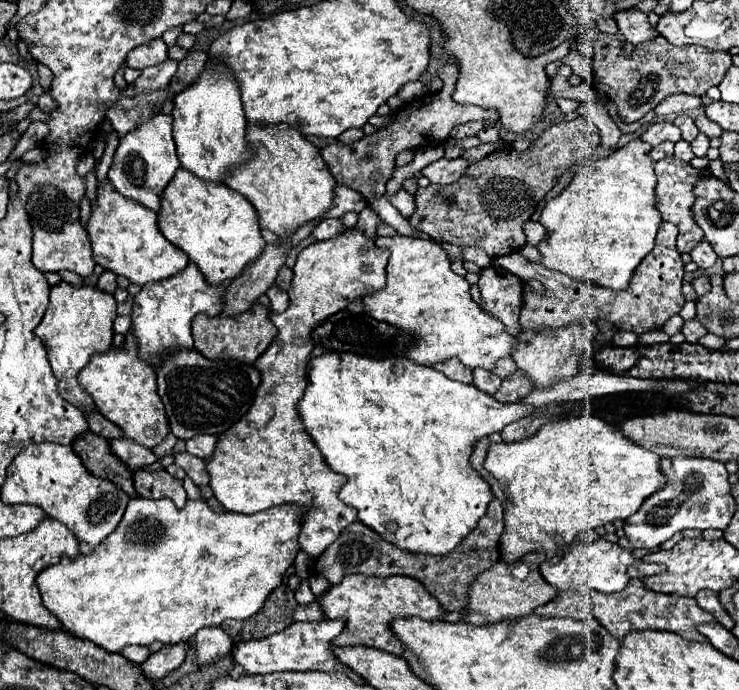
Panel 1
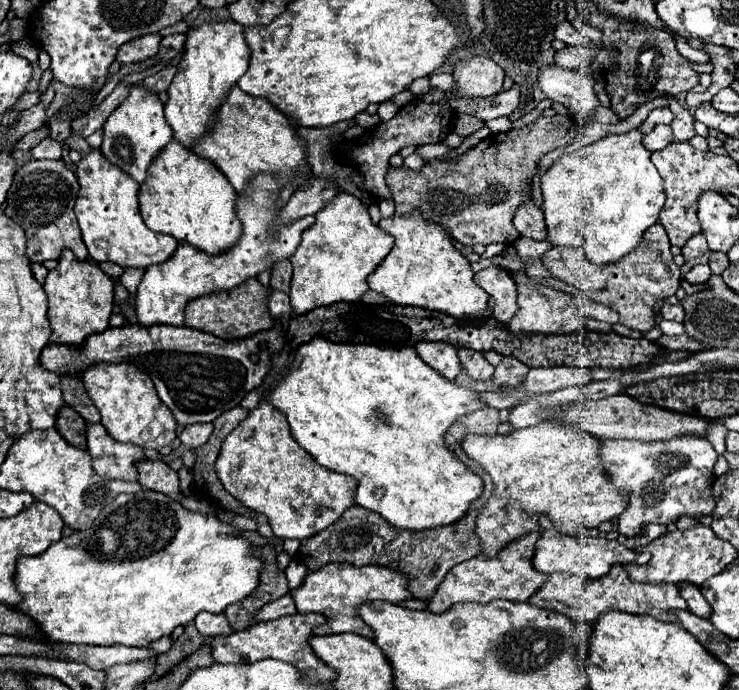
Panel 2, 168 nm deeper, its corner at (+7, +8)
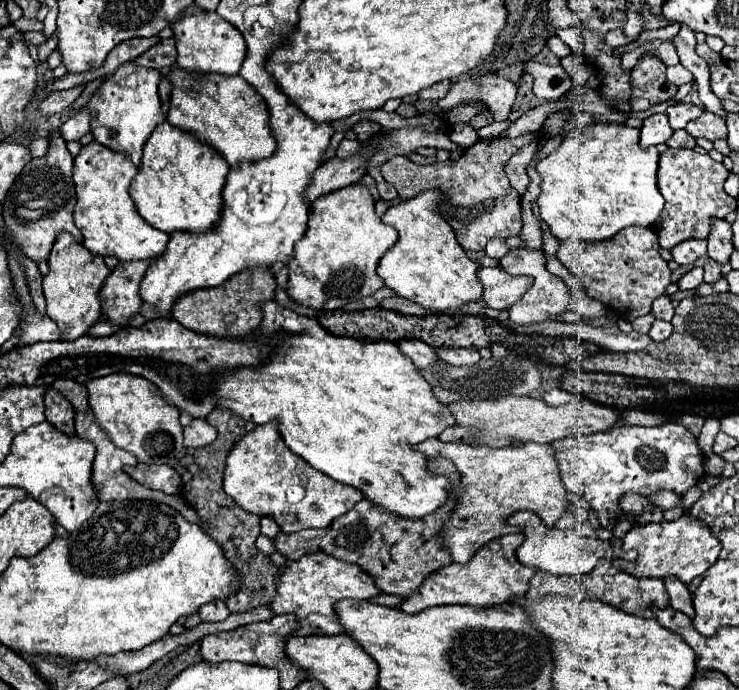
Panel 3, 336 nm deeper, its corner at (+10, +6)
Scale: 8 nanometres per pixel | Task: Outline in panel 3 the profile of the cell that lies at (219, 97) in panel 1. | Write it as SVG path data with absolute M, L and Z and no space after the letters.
M197 12L191 16L183 16L173 24L173 38L177 40L177 66L189 72L217 72L217 74L237 74L245 54L247 54L247 46L245 40L241 36L241 32L231 26L229 22L225 22L217 12Z

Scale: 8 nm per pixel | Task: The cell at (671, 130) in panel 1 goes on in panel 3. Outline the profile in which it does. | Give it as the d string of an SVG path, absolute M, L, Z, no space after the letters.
M685 102L667 108L667 116L669 116L669 122L671 122L671 128L673 130L685 128L687 122L699 118L701 114L703 114L703 108L699 108L695 104L685 104Z

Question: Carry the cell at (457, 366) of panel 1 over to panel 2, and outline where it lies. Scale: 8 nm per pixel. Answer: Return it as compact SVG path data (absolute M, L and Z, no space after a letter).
M420 342L414 346L418 356L432 366L434 370L438 370L442 376L446 376L448 380L454 380L460 372L462 372L462 364L458 360L458 352L456 348L452 348L452 344L436 344L436 342Z

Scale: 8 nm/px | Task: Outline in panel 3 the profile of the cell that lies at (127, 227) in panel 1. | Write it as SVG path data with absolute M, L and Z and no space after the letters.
M89 142L75 156L73 182L77 192L75 224L83 232L83 244L91 254L115 256L119 260L147 260L157 258L165 252L169 236L149 226L135 210L129 196L129 184L137 174L137 166L99 142Z

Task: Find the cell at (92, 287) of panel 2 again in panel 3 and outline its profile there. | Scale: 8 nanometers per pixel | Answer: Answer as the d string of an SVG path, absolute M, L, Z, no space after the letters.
M61 232L51 248L47 258L49 274L43 278L43 292L47 300L47 316L55 320L63 338L79 338L85 336L87 330L101 316L101 300L99 290L111 270L105 266L101 256L93 256L83 248L69 232Z

